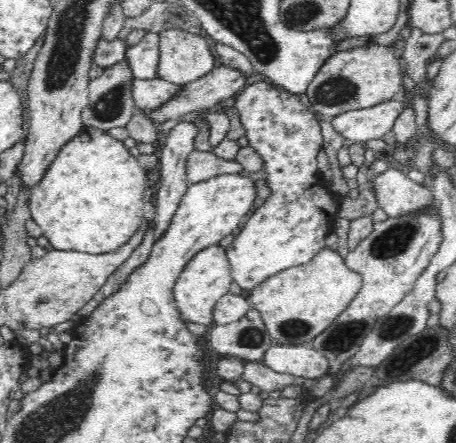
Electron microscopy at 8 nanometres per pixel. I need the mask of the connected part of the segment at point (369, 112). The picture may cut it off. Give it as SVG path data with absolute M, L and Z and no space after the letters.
M390 99L370 108L335 114L330 117L330 124L347 144L366 142L387 134L402 107L403 100Z

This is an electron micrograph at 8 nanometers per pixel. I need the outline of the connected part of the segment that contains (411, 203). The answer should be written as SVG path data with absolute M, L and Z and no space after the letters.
M394 165L383 173L375 173L371 186L377 198L379 207L390 218L408 216L432 210L434 196L428 188L415 183Z

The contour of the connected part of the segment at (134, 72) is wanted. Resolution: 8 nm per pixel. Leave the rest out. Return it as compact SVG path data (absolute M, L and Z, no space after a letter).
M145 32L134 44L126 45L125 64L131 75L144 80L158 79L159 33Z

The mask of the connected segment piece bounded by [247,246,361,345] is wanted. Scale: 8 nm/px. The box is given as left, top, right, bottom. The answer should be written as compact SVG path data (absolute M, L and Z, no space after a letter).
M326 246L306 264L280 269L277 273L266 277L251 288L247 299L251 304L251 308L255 308L260 313L274 344L308 344L313 336L321 333L338 316L338 313L344 310L344 307L358 292L361 278L355 272L348 270L343 260L344 258L340 256L338 251Z

